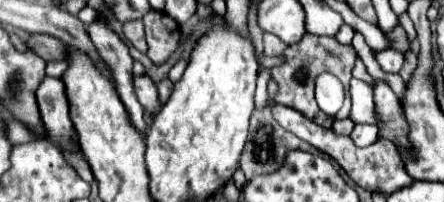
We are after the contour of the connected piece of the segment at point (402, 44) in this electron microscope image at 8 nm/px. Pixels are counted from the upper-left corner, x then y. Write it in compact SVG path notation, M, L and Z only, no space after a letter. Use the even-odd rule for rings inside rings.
M398 25L390 35L386 35L390 41L394 41L392 43L392 47L394 49L398 49L398 51L402 51L402 53L406 53L408 51L408 47L410 47L410 43L408 43L408 39L406 39L406 33L404 33L404 29ZM390 35L396 35L396 37L390 37Z

